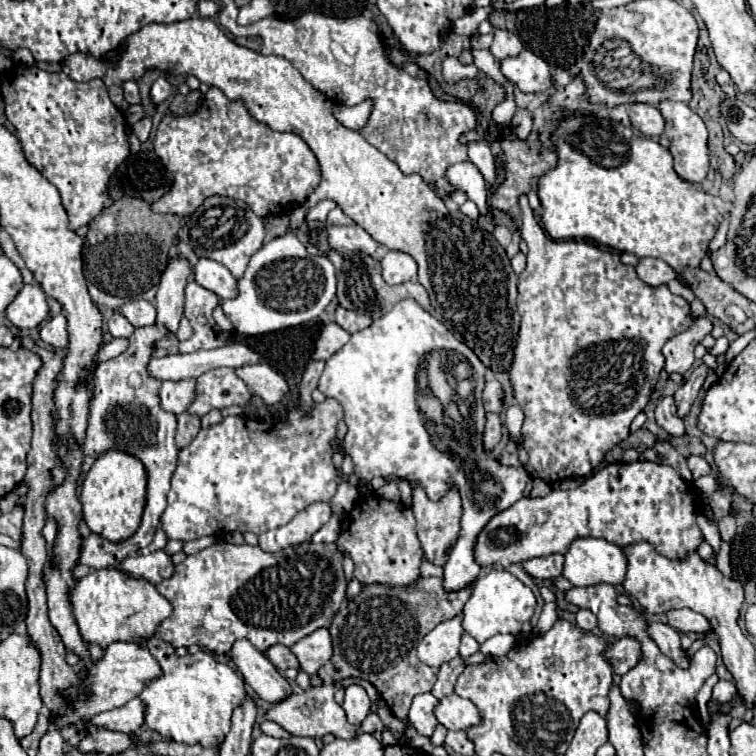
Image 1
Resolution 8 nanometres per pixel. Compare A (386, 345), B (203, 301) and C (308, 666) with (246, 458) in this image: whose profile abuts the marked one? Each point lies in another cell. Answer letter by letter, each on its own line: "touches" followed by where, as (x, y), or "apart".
A: touches (339, 403)
B: apart
C: apart

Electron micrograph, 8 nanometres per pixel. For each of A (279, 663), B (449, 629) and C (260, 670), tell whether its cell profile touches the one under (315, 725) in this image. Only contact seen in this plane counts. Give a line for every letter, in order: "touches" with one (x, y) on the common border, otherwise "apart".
A: apart
B: apart
C: touches (281, 699)

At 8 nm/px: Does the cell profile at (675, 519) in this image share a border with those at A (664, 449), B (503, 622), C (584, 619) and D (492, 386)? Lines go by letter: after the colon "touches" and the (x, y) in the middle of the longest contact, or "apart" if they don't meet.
A: touches (670, 466)
B: touches (495, 566)
C: apart
D: apart

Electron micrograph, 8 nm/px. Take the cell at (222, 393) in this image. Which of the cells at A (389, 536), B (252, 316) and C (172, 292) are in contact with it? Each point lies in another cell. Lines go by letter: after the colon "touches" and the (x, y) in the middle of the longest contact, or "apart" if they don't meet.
A: apart
B: apart
C: apart

